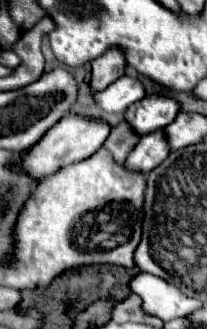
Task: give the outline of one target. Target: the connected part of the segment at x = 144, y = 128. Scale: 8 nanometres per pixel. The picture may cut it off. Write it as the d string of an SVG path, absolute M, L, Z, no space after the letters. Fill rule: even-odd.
M150 94L144 96L140 102L134 102L126 110L126 120L132 124L136 132L144 136L152 130L166 128L168 124L172 124L178 112L180 112L180 104L174 98Z

